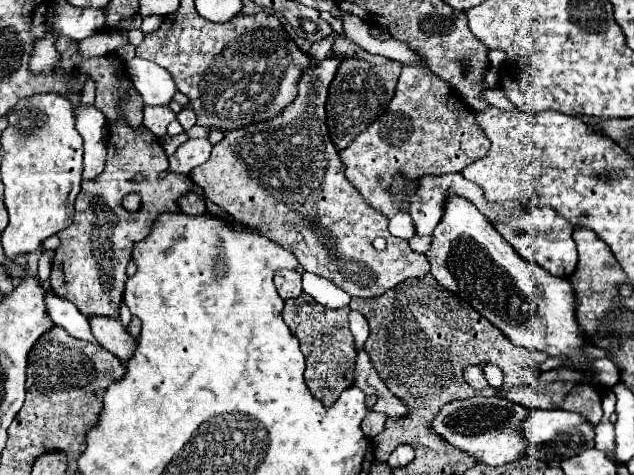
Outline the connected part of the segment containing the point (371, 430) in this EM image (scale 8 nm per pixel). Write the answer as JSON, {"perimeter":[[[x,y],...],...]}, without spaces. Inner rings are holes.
{"perimeter":[[[370,411],[366,415],[366,419],[362,421],[362,431],[366,433],[368,439],[374,439],[378,433],[382,433],[384,423],[386,423],[386,415],[380,415],[376,411]]]}

